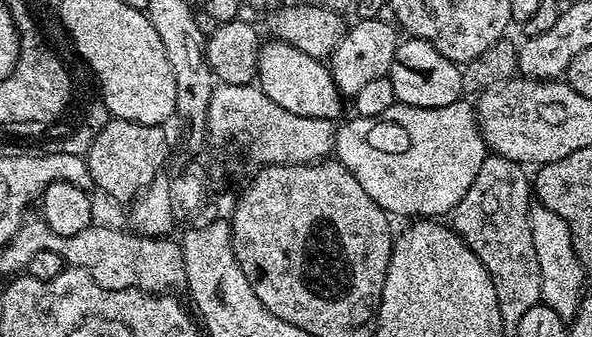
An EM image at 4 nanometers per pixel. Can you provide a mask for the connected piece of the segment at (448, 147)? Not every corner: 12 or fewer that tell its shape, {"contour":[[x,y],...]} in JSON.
{"contour":[[395,103],[335,130],[386,213],[442,217],[486,156],[473,104]]}

